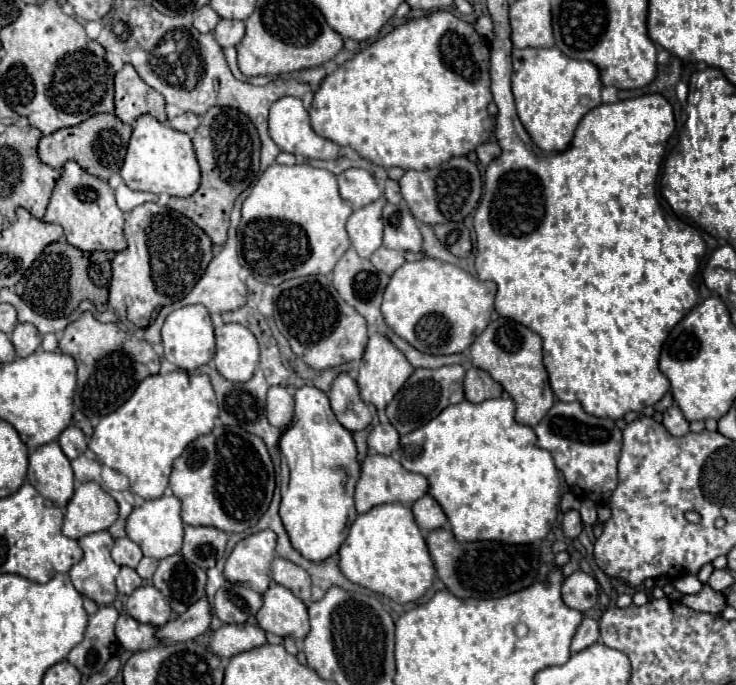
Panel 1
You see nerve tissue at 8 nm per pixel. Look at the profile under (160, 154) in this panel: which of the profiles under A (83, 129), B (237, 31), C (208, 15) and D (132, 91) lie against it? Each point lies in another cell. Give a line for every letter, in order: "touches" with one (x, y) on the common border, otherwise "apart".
A: touches (126, 149)
B: apart
C: apart
D: touches (152, 116)

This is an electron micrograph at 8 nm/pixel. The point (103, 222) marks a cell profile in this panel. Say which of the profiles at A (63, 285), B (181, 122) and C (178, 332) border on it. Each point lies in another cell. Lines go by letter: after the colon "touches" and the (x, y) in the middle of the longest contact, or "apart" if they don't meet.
A: touches (87, 250)
B: apart
C: apart

